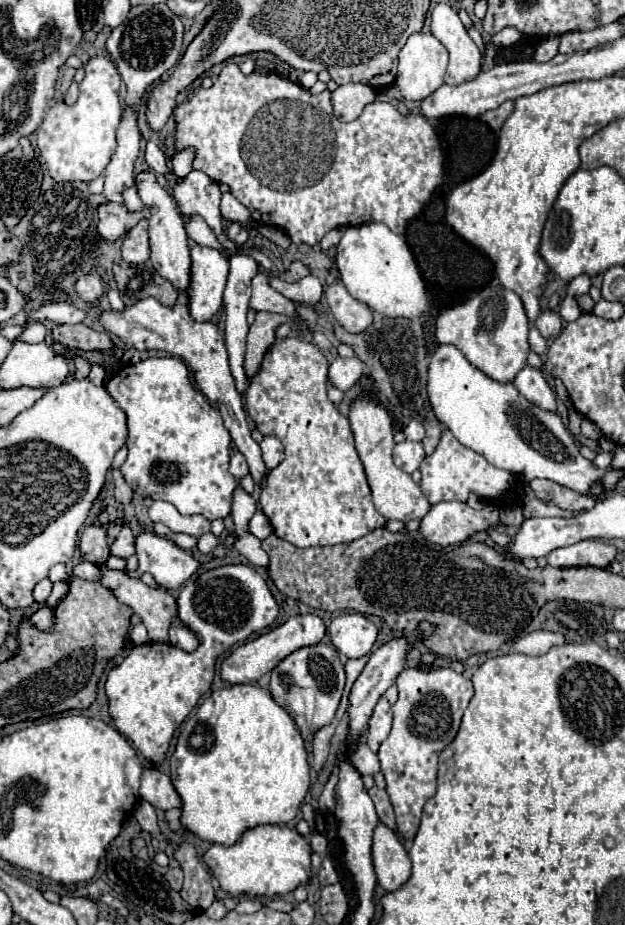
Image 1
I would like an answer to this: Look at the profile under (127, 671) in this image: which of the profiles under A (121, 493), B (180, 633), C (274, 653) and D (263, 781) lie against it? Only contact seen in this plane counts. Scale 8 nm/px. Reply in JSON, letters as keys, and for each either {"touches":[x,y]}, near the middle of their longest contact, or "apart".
{"A":"apart","B":{"touches":[195,637]},"C":{"touches":[238,644]},"D":{"touches":[184,720]}}

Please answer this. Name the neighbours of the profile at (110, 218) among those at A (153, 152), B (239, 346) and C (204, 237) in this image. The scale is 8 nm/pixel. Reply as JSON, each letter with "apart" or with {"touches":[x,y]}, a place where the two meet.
{"A":"apart","B":"apart","C":"apart"}

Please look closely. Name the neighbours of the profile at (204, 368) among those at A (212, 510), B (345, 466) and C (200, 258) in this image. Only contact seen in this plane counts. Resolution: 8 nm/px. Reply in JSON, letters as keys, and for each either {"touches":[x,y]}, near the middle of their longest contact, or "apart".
{"A":{"touches":[206,397]},"B":{"touches":[244,405]},"C":{"touches":[193,317]}}

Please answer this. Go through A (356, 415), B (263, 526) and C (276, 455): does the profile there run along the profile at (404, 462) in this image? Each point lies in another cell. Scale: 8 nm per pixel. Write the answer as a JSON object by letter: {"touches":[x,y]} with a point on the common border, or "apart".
{"A":{"touches":[395,464]},"B":"apart","C":"apart"}

